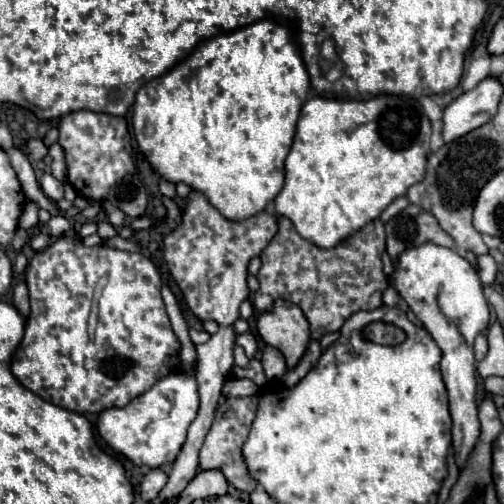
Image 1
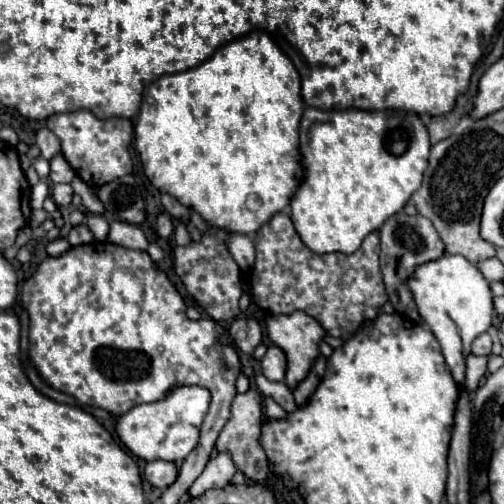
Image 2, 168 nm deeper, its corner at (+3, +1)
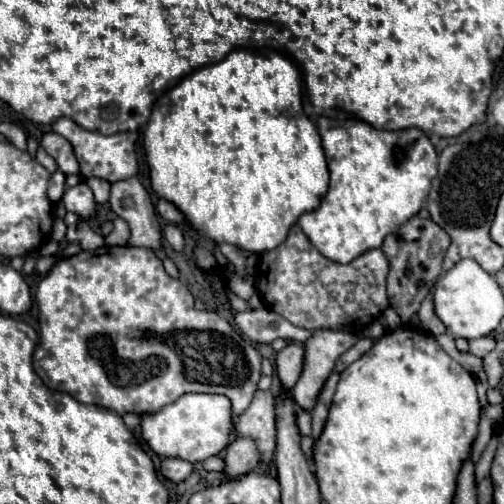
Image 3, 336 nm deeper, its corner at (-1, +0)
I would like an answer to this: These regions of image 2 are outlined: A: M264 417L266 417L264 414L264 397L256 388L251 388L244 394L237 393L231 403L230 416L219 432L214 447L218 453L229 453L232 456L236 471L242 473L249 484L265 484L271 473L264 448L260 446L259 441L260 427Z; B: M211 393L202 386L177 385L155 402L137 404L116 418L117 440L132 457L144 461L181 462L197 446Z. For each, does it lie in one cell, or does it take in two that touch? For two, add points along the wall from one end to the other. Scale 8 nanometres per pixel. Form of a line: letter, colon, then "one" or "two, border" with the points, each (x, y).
A: one
B: one

